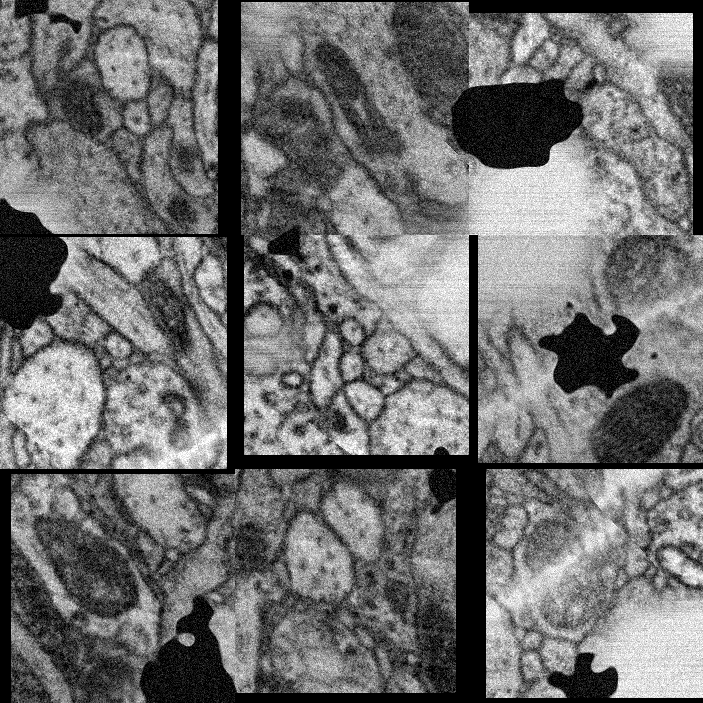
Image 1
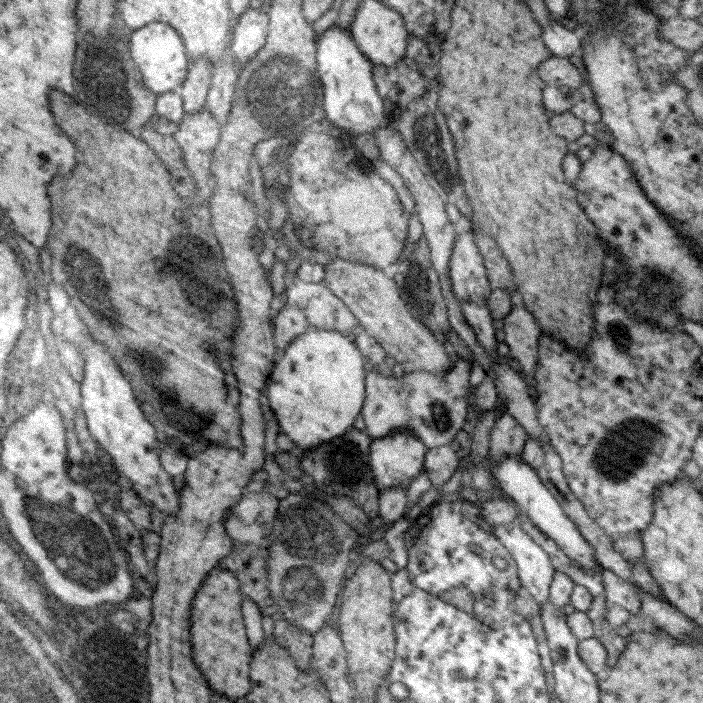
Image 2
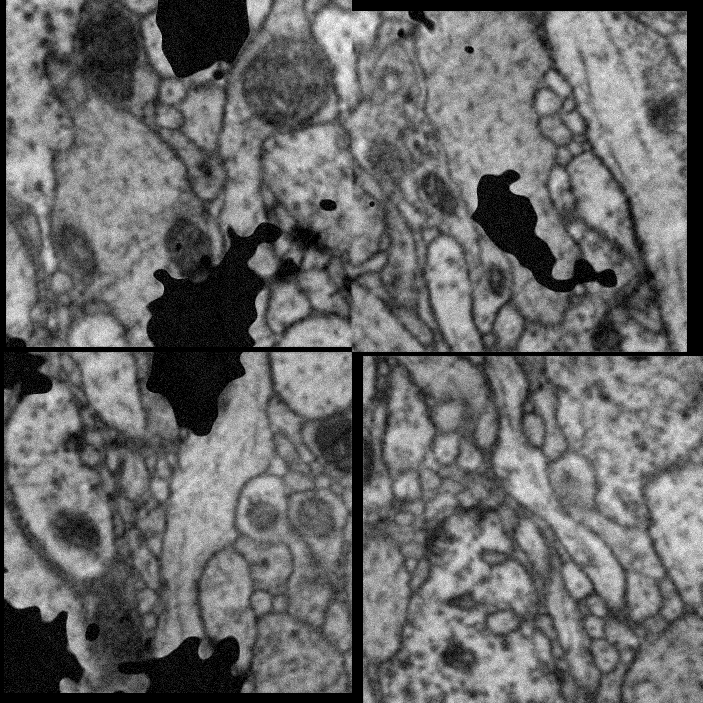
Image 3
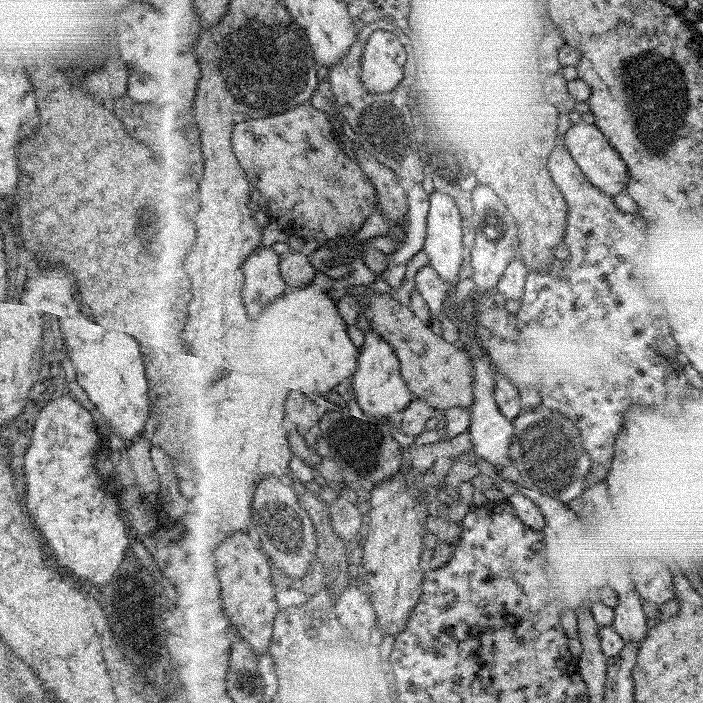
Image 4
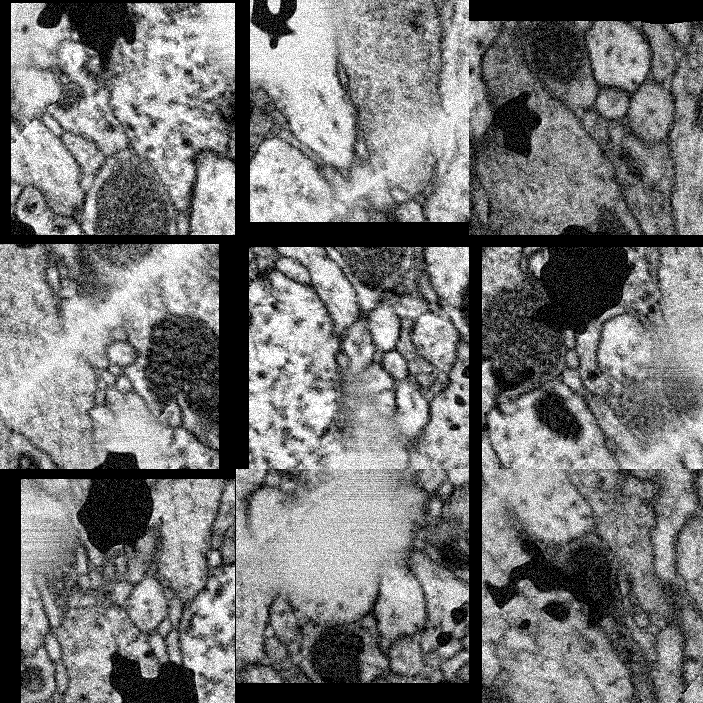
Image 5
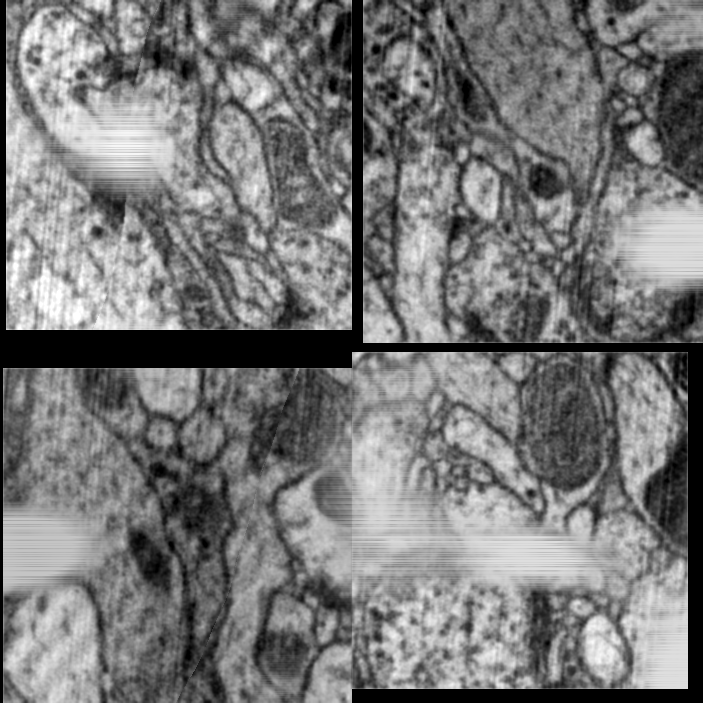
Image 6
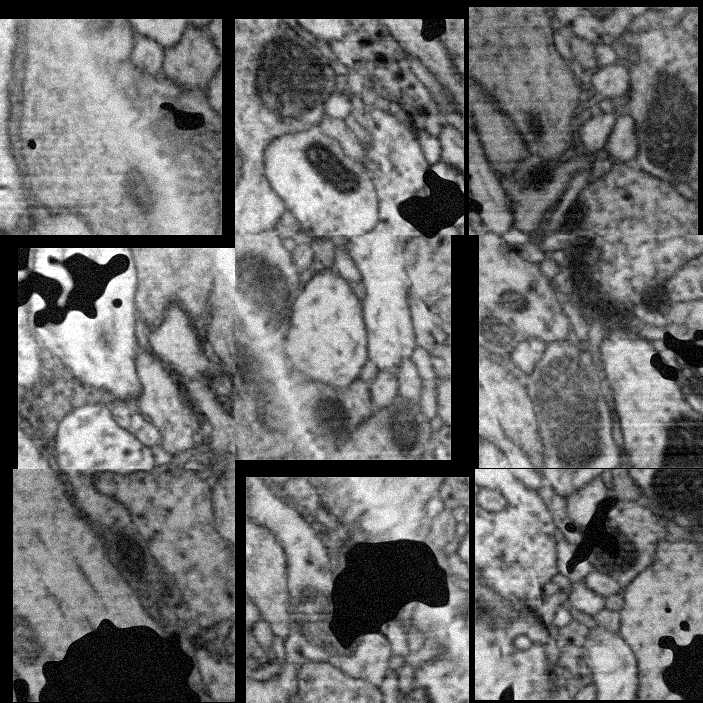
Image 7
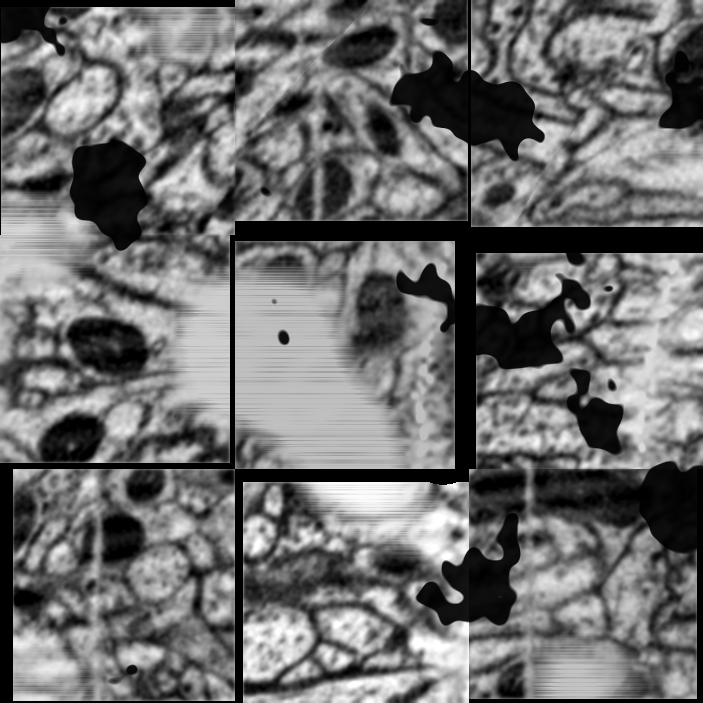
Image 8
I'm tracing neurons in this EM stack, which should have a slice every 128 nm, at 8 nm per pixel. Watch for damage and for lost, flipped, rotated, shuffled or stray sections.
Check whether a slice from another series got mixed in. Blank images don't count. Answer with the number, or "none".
8

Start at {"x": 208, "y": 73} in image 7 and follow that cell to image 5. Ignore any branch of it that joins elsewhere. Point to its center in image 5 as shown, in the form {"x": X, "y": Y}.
{"x": 650, "y": 111}

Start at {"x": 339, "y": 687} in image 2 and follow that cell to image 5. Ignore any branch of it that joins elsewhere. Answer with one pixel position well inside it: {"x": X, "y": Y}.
{"x": 146, "y": 606}

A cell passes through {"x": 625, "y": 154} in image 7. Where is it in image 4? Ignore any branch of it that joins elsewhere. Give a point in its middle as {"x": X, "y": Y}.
{"x": 600, "y": 162}

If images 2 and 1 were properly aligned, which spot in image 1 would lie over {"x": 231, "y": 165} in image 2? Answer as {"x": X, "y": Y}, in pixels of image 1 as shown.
{"x": 195, "y": 161}

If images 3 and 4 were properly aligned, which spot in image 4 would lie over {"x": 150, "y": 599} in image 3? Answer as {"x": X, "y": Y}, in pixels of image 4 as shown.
{"x": 168, "y": 629}

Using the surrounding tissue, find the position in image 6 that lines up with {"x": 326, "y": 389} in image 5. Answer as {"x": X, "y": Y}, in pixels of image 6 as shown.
{"x": 519, "y": 598}

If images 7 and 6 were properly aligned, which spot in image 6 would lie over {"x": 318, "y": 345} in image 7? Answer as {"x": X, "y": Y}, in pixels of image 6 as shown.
{"x": 345, "y": 701}

